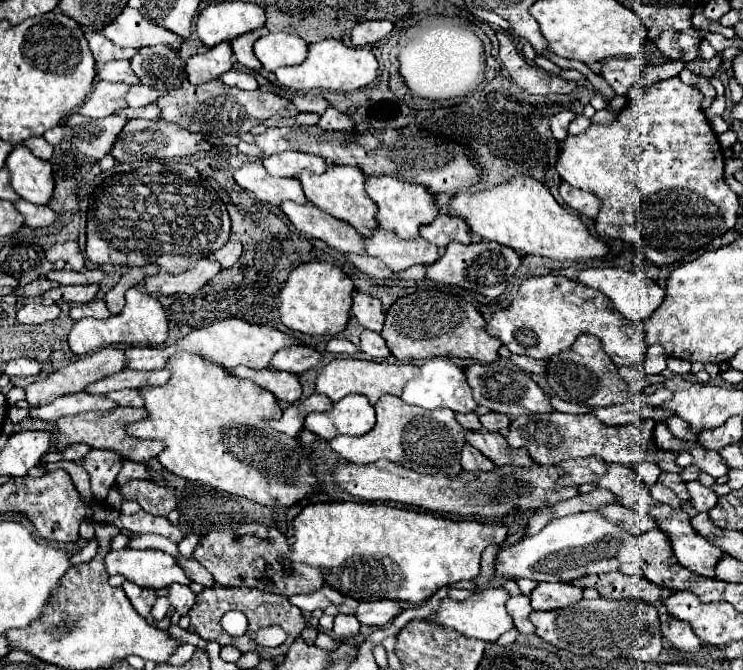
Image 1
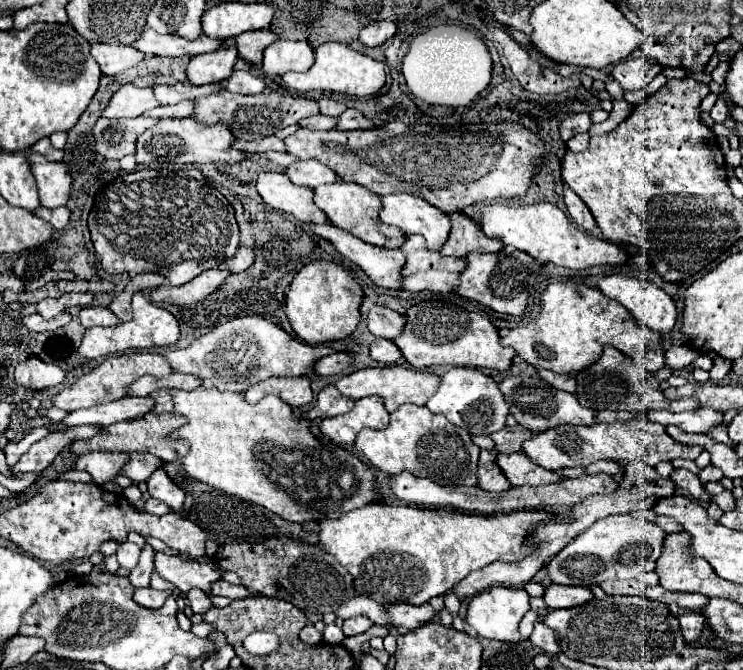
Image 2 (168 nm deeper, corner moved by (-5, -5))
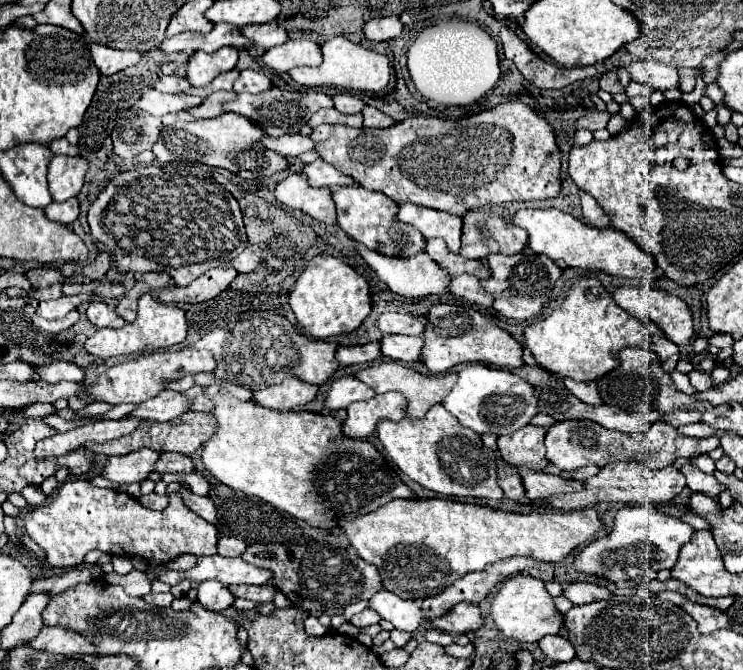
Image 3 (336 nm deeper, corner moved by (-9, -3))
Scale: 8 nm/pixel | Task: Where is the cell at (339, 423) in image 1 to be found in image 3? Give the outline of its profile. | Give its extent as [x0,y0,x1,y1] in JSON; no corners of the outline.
[343,391,405,439]

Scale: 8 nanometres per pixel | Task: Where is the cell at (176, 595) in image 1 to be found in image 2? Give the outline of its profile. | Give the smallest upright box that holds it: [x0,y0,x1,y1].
[187,589,213,613]

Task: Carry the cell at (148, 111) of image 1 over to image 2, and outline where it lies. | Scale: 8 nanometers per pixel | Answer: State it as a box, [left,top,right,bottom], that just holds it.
[147,99,195,117]

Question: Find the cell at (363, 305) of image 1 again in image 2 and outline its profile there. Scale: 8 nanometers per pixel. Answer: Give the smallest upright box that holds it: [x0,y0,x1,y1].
[367,305,405,339]

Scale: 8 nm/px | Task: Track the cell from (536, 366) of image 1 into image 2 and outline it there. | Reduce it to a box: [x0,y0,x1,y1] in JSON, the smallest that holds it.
[539,369,575,395]

